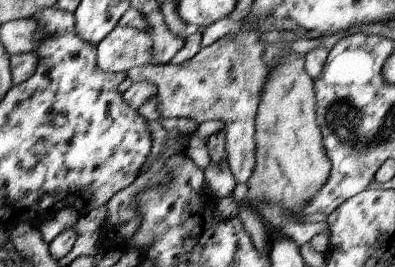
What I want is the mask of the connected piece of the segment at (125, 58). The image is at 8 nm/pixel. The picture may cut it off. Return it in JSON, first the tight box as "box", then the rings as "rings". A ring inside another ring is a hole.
{"box":[98,25,154,74],"rings":[[[116,25],[98,44],[98,62],[104,71],[118,74],[131,68],[154,64],[152,35],[134,27]]]}

